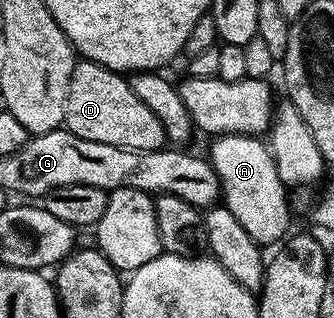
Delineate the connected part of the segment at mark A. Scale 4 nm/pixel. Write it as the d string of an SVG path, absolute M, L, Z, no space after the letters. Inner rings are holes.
M226 133L213 141L210 162L220 180L223 205L242 223L250 239L262 247L275 246L289 232L290 193L278 175L278 167L274 167L267 144L259 136L246 133Z

